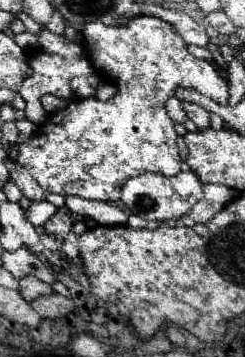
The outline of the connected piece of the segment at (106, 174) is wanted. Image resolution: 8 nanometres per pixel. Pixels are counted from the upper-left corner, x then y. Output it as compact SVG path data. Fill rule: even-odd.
M135 17L125 27L107 27L95 21L87 23L83 35L91 63L97 71L103 71L111 83L117 85L117 95L104 102L97 97L75 99L65 109L53 113L37 135L19 145L17 163L23 165L33 175L33 179L49 193L77 195L111 203L121 197L121 187L125 185L125 181L139 173L153 171L163 175L177 175L181 171L175 123L164 107L165 101L175 93L177 87L191 87L221 105L227 103L229 93L225 77L217 73L217 69L209 61L197 59L187 53L185 41L171 29L169 23L157 17Z

